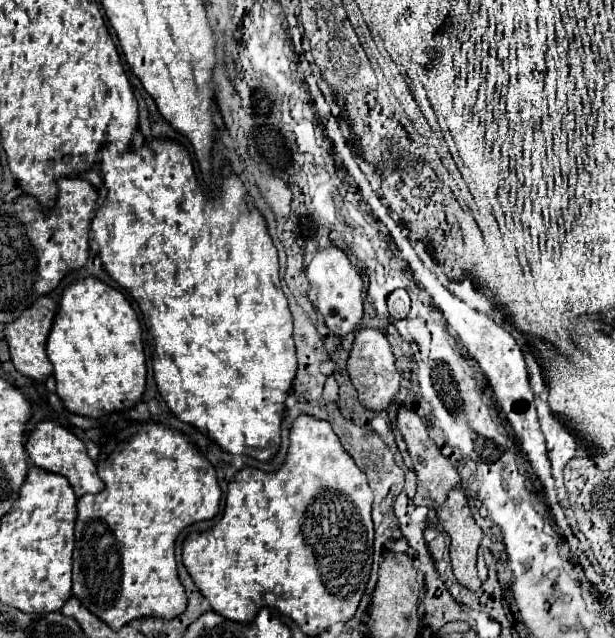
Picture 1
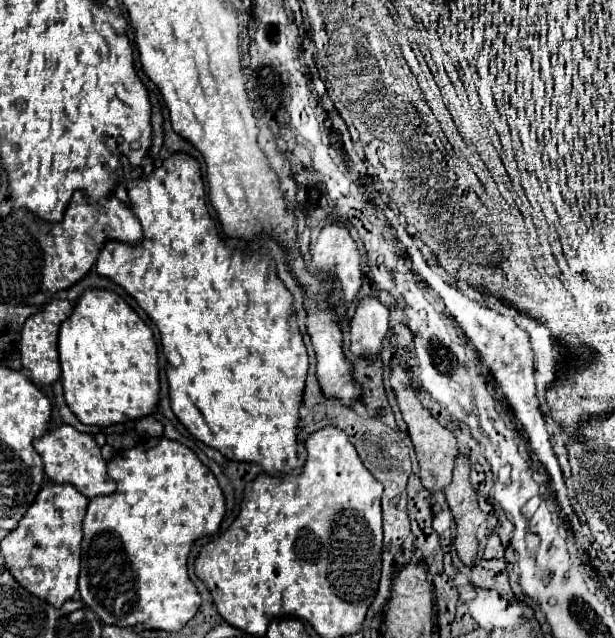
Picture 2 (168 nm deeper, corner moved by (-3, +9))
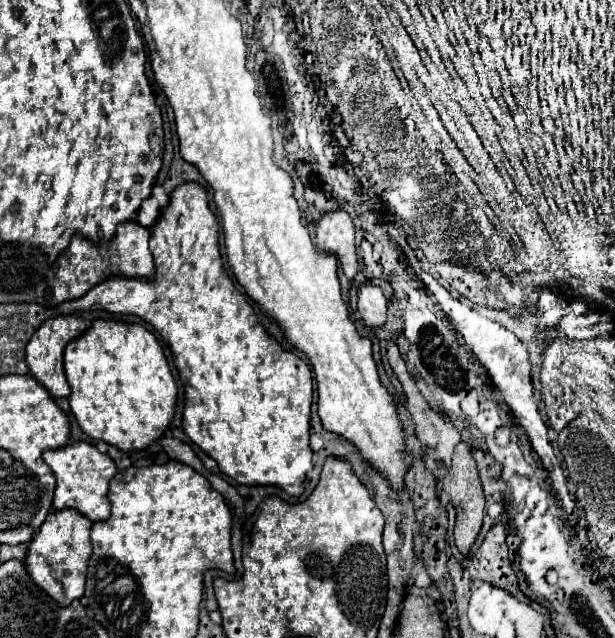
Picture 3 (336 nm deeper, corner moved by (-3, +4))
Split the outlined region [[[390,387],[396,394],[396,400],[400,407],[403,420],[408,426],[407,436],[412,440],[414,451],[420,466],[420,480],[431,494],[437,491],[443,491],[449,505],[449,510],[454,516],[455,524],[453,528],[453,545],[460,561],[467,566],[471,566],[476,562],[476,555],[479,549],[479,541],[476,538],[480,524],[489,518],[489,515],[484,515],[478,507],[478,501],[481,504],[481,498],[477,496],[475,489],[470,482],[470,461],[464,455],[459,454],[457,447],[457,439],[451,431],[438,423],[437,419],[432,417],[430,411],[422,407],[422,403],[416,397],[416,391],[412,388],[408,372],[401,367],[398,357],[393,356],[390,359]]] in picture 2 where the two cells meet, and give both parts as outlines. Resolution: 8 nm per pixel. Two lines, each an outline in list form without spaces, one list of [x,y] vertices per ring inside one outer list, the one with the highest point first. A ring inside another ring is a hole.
[[[393,356],[390,359],[390,367],[392,368],[389,385],[396,394],[400,412],[406,426],[408,426],[407,436],[412,440],[411,443],[414,445],[414,451],[416,451],[417,462],[420,466],[421,484],[428,491],[431,491],[431,494],[443,491],[452,481],[455,459],[459,454],[457,439],[451,431],[440,425],[437,419],[432,417],[428,409],[422,407],[422,403],[416,397],[416,391],[412,388],[413,385],[410,382],[408,372],[401,367],[398,357]]]
[[[458,454],[455,459],[451,483],[443,490],[454,516],[453,545],[460,561],[467,566],[476,562],[479,541],[476,538],[480,524],[489,518],[478,507],[481,498],[477,496],[470,482],[470,461],[464,455]]]

